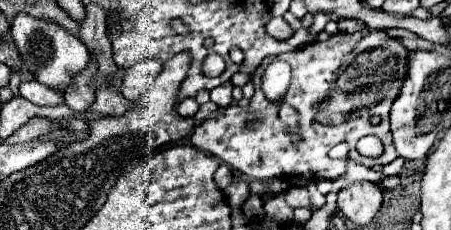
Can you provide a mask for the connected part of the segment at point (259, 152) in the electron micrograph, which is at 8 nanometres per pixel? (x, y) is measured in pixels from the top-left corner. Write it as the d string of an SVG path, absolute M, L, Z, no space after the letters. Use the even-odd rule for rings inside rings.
M360 29L356 33L336 33L332 35L330 39L326 41L314 41L314 43L308 43L296 51L290 51L290 53L280 53L276 55L276 59L280 61L286 61L290 63L292 67L292 81L290 81L290 87L282 99L282 103L288 103L292 107L296 107L296 111L300 113L300 137L294 137L290 135L284 125L278 121L278 109L280 109L280 103L274 103L274 101L268 101L266 95L262 93L262 73L264 73L264 67L258 67L254 71L254 87L256 87L256 93L254 97L250 99L250 105L248 105L248 113L250 115L230 115L232 121L228 121L228 115L220 115L220 109L218 113L212 117L212 119L206 119L202 123L196 125L194 133L192 133L192 145L198 147L198 149L206 149L208 153L220 157L224 163L228 163L230 167L234 167L236 171L248 175L248 177L254 177L254 179L260 179L260 181L270 181L270 179L296 179L296 177L302 177L302 179L332 179L332 177L338 177L340 173L344 173L346 169L346 157L366 165L366 167L374 167L374 165L386 165L390 161L394 161L398 155L394 151L394 145L392 145L392 133L390 133L390 125L388 125L388 113L390 113L390 107L394 103L394 99L398 97L400 93L400 87L404 85L404 79L406 79L406 73L408 73L408 59L410 59L410 51L402 45L400 39L396 37L390 37L386 31L382 29ZM364 47L392 47L392 51L396 51L396 55L400 55L400 75L396 75L396 79L392 79L392 89L388 91L388 95L382 99L382 101L374 101L370 105L364 105L364 107L358 107L354 111L348 111L348 113L338 113L336 115L336 121L332 121L332 117L318 117L318 105L328 99L328 91L330 87L336 85L336 79L342 75L342 71L356 59L358 53L364 51ZM372 115L380 115L380 123L378 125L372 125L370 123L370 117ZM248 119L260 119L260 125L254 127L254 129L246 129L244 123ZM364 135L376 135L378 139L382 139L382 145L384 145L384 153L376 159L368 159L368 157L362 157L358 151L356 151L356 143L358 139L362 139ZM340 145L346 145L342 153L338 153L336 149Z

